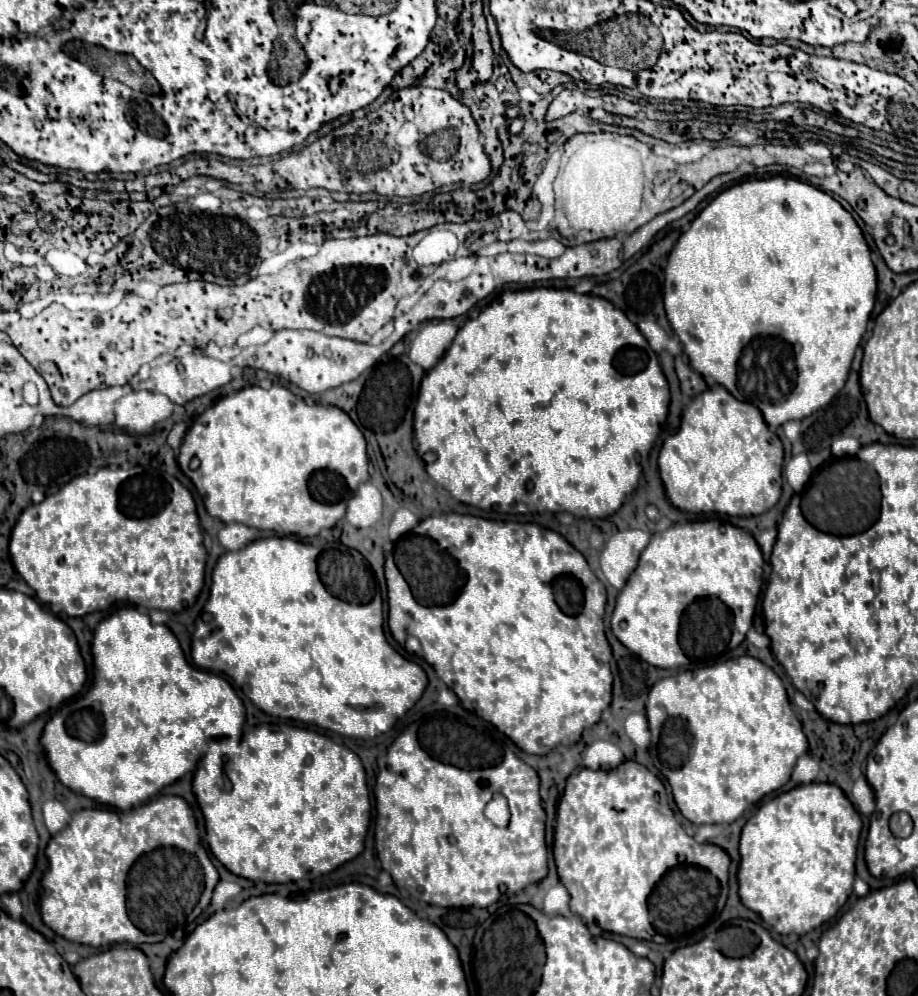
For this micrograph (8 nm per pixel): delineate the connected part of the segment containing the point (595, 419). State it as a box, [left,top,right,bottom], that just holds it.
[414,287,670,519]

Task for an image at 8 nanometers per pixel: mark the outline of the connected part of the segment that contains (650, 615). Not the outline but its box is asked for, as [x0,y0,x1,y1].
[612,519,764,667]

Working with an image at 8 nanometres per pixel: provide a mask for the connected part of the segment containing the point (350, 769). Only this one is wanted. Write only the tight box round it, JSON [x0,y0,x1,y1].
[179,724,372,883]

